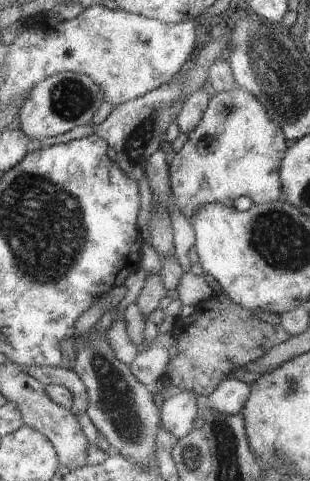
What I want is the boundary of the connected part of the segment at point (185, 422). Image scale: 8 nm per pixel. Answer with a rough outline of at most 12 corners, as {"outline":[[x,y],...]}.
{"outline":[[195,391],[165,401],[160,418],[178,440],[194,431]]}

